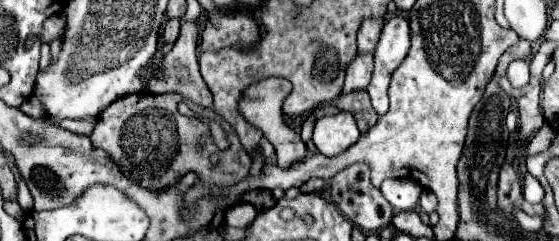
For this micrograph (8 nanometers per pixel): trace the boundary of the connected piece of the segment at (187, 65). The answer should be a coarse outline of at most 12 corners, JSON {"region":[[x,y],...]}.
{"region":[[182,24],[146,88],[178,92],[202,108],[212,92],[198,68],[198,24]]}

